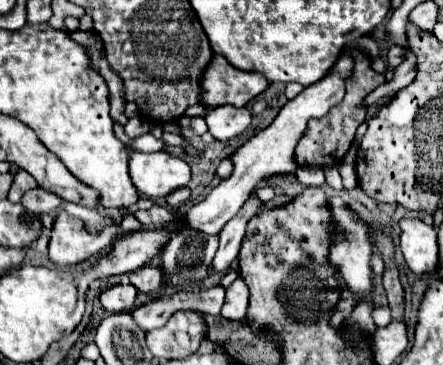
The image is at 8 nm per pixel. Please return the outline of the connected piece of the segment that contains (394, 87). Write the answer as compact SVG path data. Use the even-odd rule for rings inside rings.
M407 48L405 62L395 70L393 78L387 80L385 84L377 86L371 94L367 94L367 98L363 100L363 106L369 108L371 104L377 104L383 96L389 96L389 94L393 94L393 92L399 92L401 88L405 88L405 86L415 78L415 74L417 74L417 60L415 60L413 52Z

